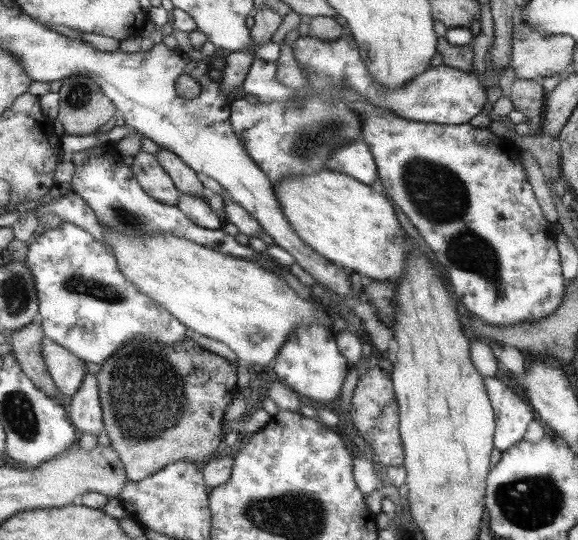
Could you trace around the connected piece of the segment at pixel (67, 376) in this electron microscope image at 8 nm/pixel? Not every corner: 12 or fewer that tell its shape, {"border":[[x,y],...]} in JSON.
{"border":[[47,336],[49,373],[67,402],[80,392],[85,361]]}

